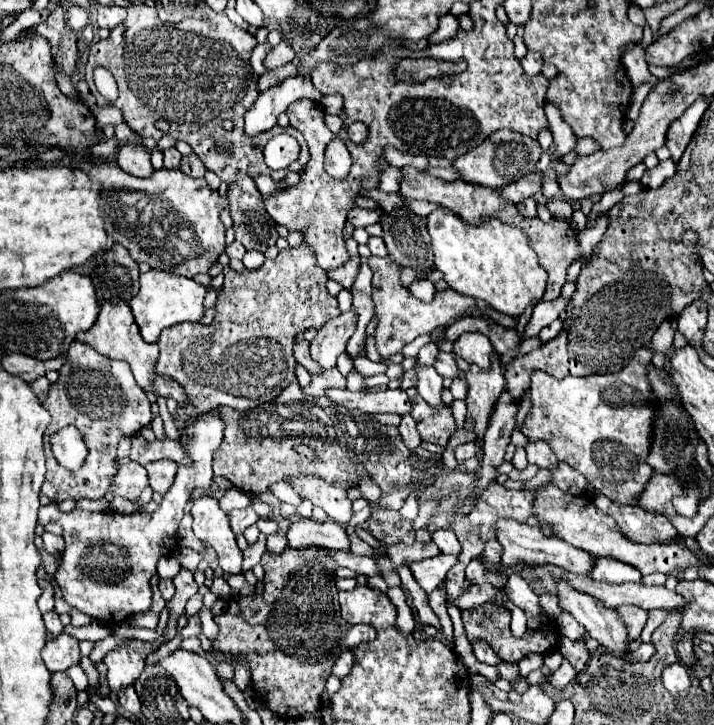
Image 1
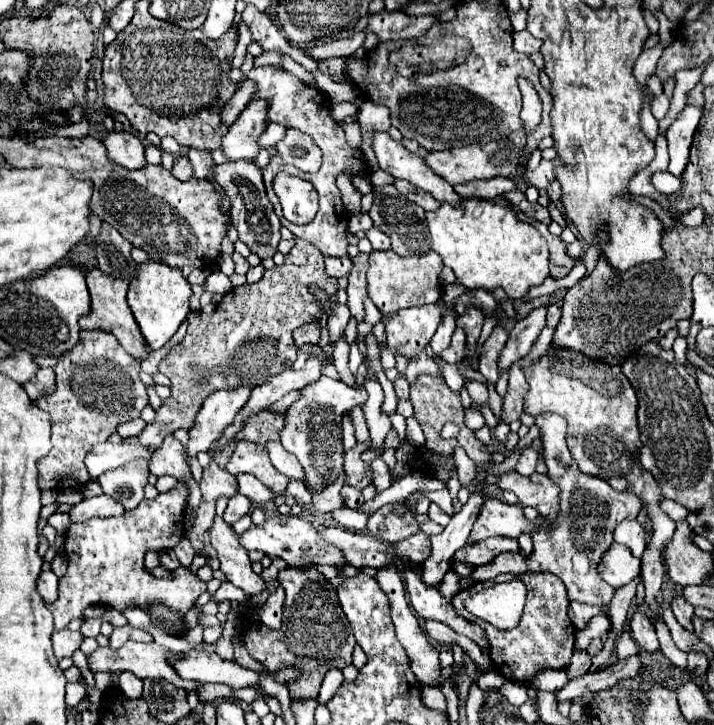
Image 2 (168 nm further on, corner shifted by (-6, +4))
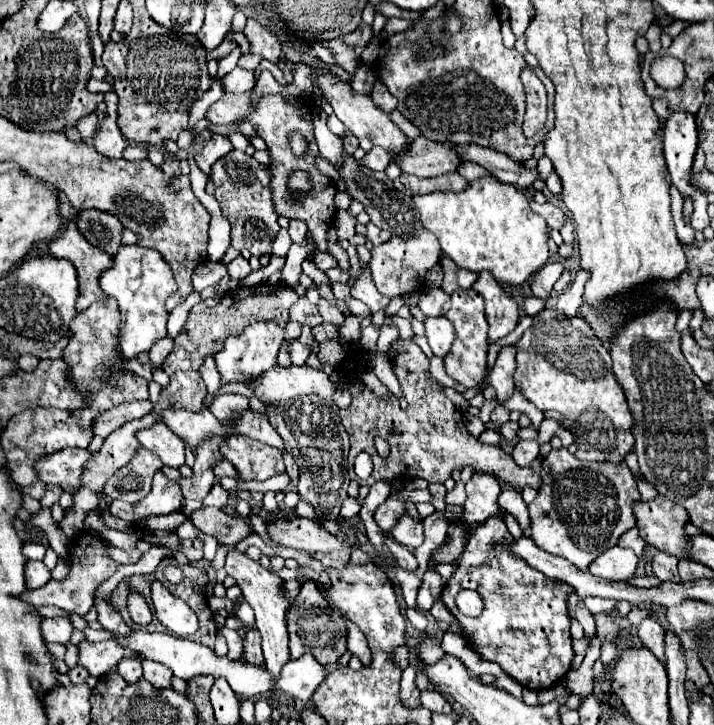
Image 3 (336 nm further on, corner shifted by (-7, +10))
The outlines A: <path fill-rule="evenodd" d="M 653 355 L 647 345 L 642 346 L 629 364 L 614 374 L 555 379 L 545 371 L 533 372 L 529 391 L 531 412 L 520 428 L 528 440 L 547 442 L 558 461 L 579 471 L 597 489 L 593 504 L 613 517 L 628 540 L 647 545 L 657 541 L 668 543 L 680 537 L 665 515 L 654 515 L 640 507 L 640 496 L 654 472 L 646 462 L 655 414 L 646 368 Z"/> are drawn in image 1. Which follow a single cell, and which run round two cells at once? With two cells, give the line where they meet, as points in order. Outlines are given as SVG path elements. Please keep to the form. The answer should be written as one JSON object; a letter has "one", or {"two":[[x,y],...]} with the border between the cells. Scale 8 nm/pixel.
{"A":{"two":[[598,493],[603,493],[622,504],[639,505]]}}

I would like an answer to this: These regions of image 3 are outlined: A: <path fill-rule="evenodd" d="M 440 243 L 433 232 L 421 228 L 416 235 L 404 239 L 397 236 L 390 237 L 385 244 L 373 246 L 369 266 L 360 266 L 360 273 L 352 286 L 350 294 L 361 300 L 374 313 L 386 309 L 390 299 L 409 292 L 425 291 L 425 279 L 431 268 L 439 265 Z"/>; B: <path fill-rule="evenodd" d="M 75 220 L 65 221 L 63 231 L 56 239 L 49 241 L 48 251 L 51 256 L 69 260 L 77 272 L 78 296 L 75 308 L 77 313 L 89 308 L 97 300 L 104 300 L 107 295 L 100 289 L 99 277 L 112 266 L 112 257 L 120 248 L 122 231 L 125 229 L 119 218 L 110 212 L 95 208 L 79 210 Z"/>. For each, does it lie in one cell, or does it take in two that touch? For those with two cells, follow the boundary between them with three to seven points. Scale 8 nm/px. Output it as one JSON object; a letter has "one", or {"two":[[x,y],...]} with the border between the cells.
{"A":{"two":[[369,266],[370,276],[377,291],[389,299]]},"B":{"two":[[75,220],[77,229],[93,245],[105,251],[111,257]]}}

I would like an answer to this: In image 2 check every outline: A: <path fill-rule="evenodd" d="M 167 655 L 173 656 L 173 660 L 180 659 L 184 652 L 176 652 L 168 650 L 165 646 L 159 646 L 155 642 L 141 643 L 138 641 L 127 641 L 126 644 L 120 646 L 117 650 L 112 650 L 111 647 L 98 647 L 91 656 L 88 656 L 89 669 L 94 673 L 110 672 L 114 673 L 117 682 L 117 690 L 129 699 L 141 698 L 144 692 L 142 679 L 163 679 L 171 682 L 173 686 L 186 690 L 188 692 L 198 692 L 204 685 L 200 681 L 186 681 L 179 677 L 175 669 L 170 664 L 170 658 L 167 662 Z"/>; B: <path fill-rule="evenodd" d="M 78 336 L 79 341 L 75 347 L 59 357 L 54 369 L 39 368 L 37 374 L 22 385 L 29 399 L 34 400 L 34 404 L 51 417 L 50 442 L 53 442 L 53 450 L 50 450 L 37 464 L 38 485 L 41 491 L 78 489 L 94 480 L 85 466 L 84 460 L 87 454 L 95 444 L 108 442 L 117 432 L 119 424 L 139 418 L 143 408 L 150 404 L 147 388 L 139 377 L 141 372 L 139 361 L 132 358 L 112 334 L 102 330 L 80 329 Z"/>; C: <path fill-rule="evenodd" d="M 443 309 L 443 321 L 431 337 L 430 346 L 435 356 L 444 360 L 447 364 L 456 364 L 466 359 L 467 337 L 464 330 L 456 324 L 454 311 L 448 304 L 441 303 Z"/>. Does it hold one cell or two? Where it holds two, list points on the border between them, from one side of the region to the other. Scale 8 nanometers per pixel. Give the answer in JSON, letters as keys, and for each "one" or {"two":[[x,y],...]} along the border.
{"A":{"two":[[115,676],[120,672],[130,671],[141,679]]},"B":{"two":[[54,369],[55,388],[50,393],[43,394],[34,401]]},"C":{"two":[[456,326],[451,335],[450,343],[436,355]]}}

